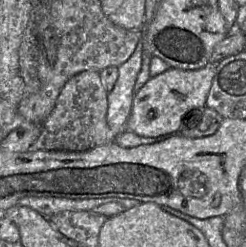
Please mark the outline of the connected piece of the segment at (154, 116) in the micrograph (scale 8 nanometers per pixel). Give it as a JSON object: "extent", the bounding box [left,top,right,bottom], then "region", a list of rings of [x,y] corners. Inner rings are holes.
{"extent":[126,64,215,138],"region":[[[207,64],[194,70],[171,67],[167,71],[150,78],[134,94],[126,130],[148,138],[165,137],[177,133],[184,116],[189,111],[201,108],[206,104],[214,74],[215,64]]]}

